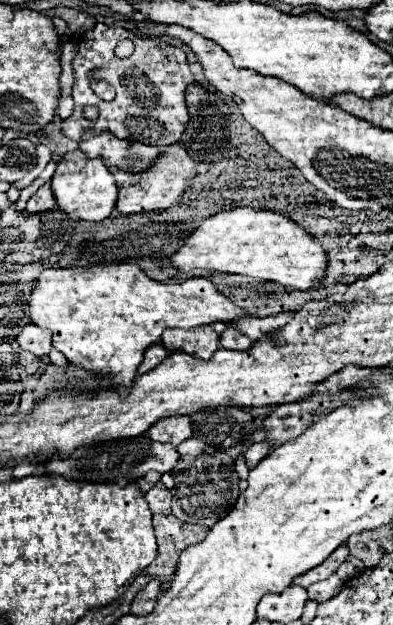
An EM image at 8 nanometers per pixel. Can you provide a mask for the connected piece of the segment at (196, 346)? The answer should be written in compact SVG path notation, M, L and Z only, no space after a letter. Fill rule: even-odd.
M170 328L162 334L162 344L166 350L182 350L194 358L212 358L214 350L218 348L218 334L210 328L194 328L194 330L182 330L182 328Z

